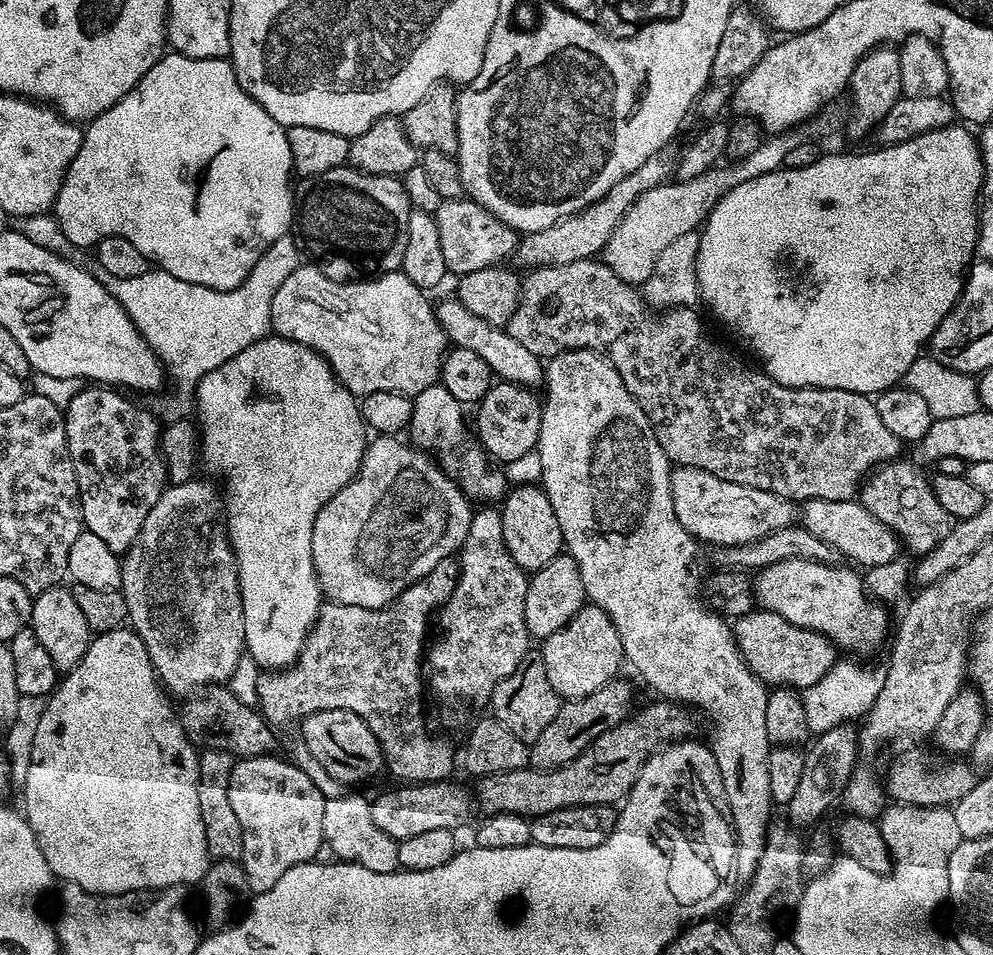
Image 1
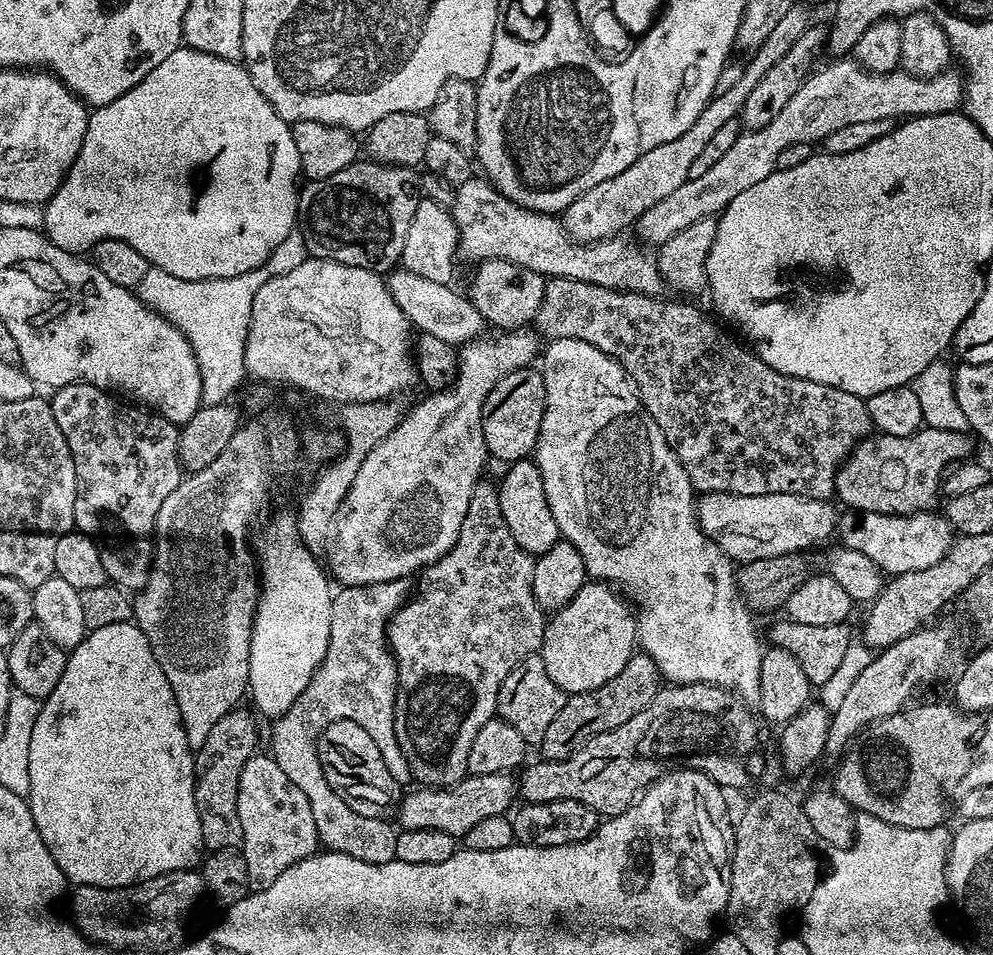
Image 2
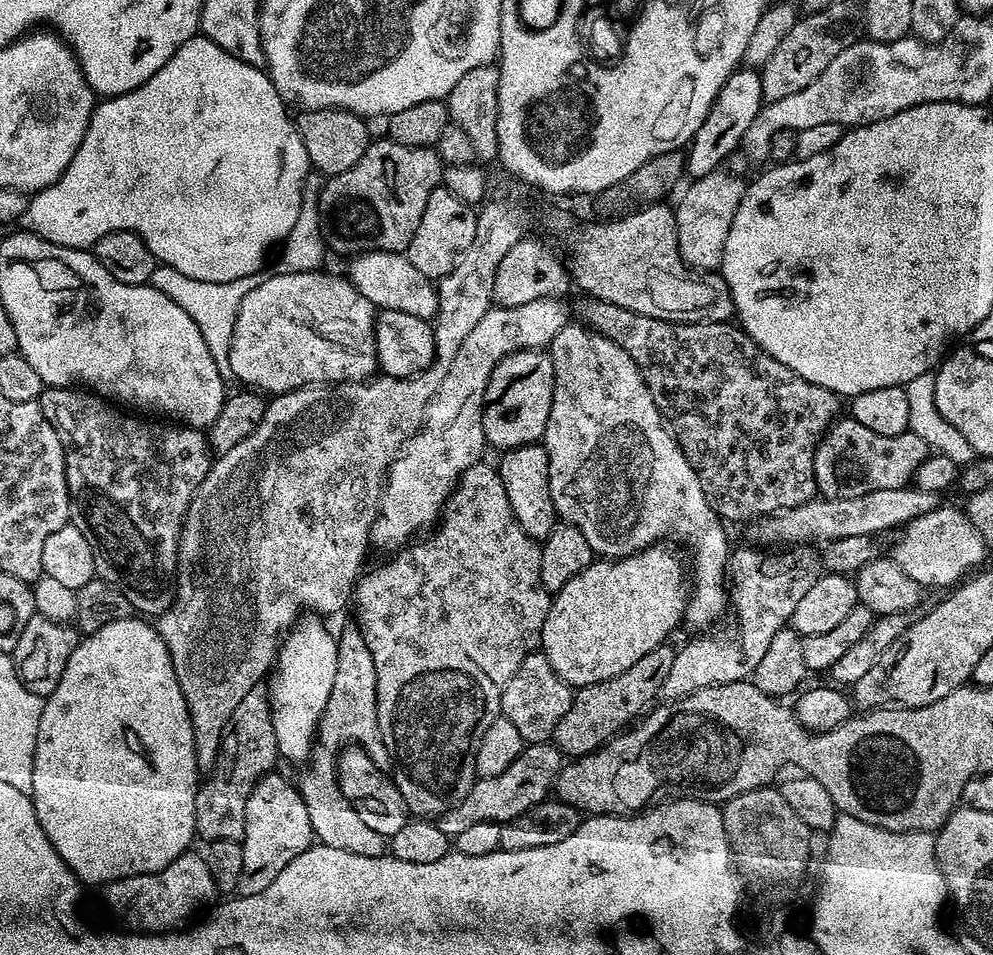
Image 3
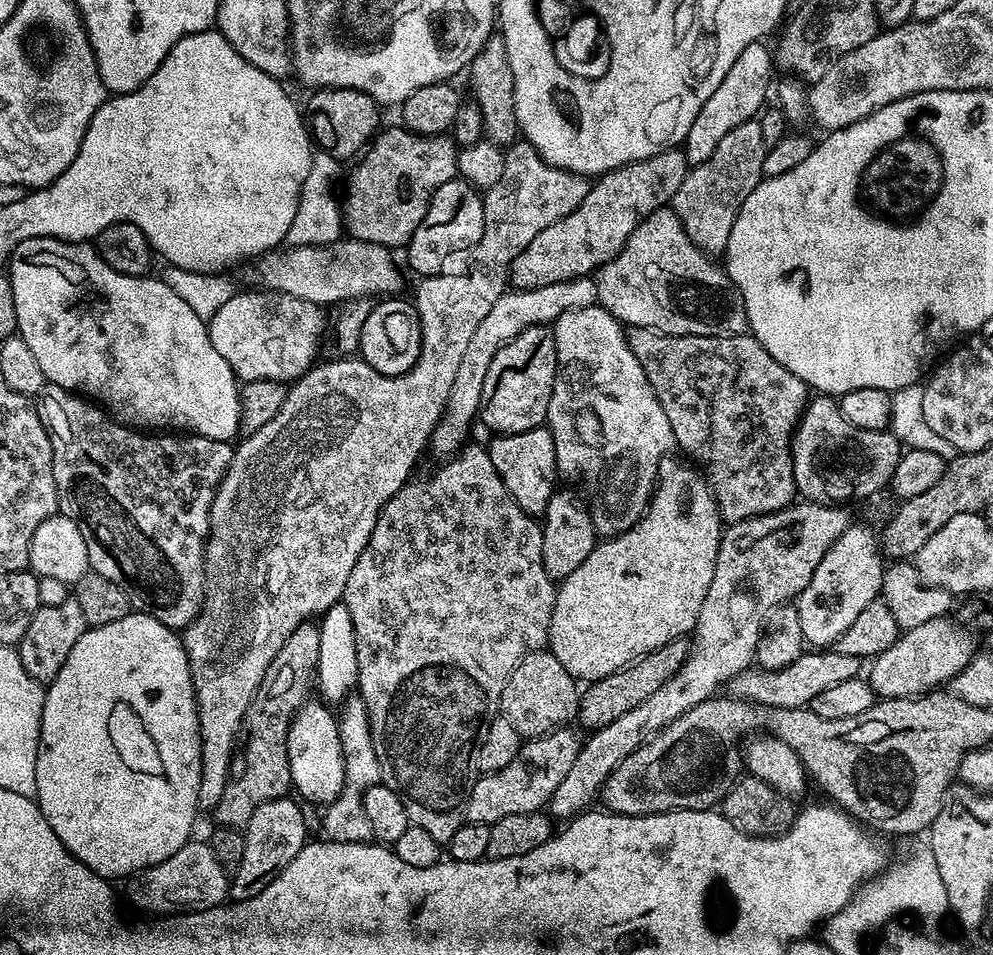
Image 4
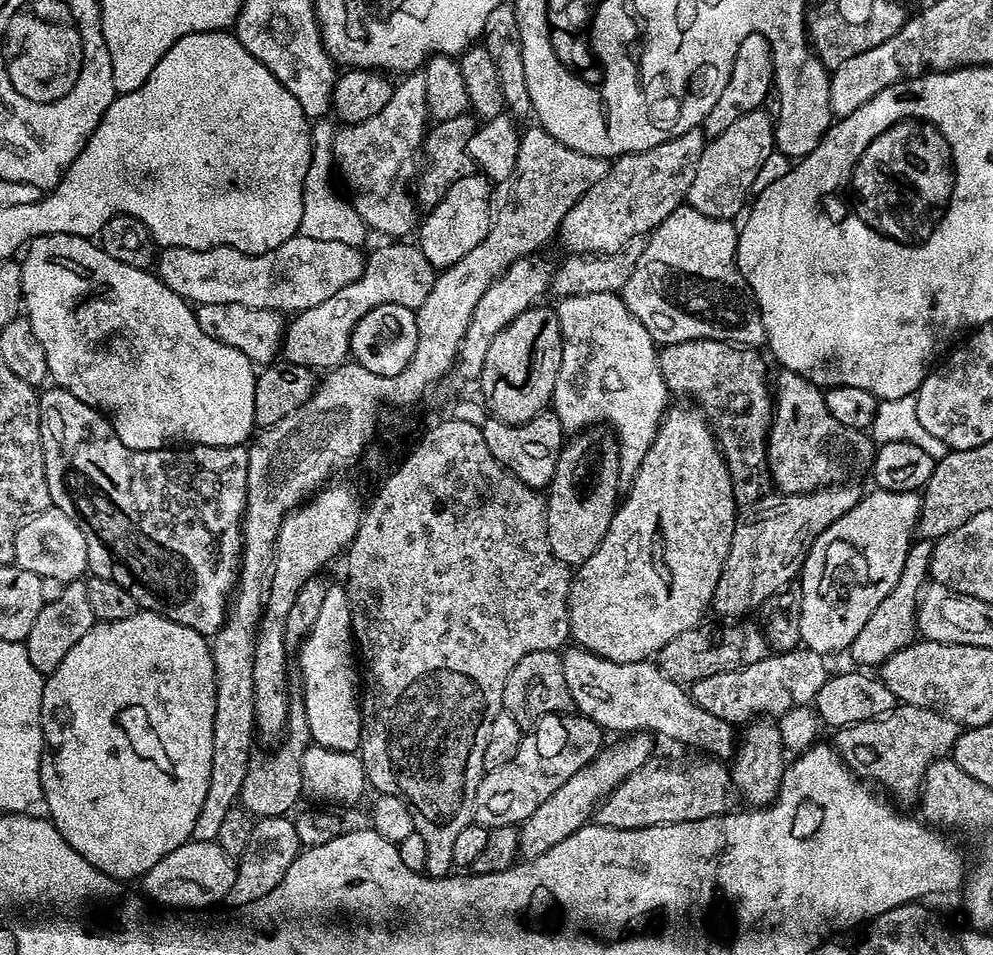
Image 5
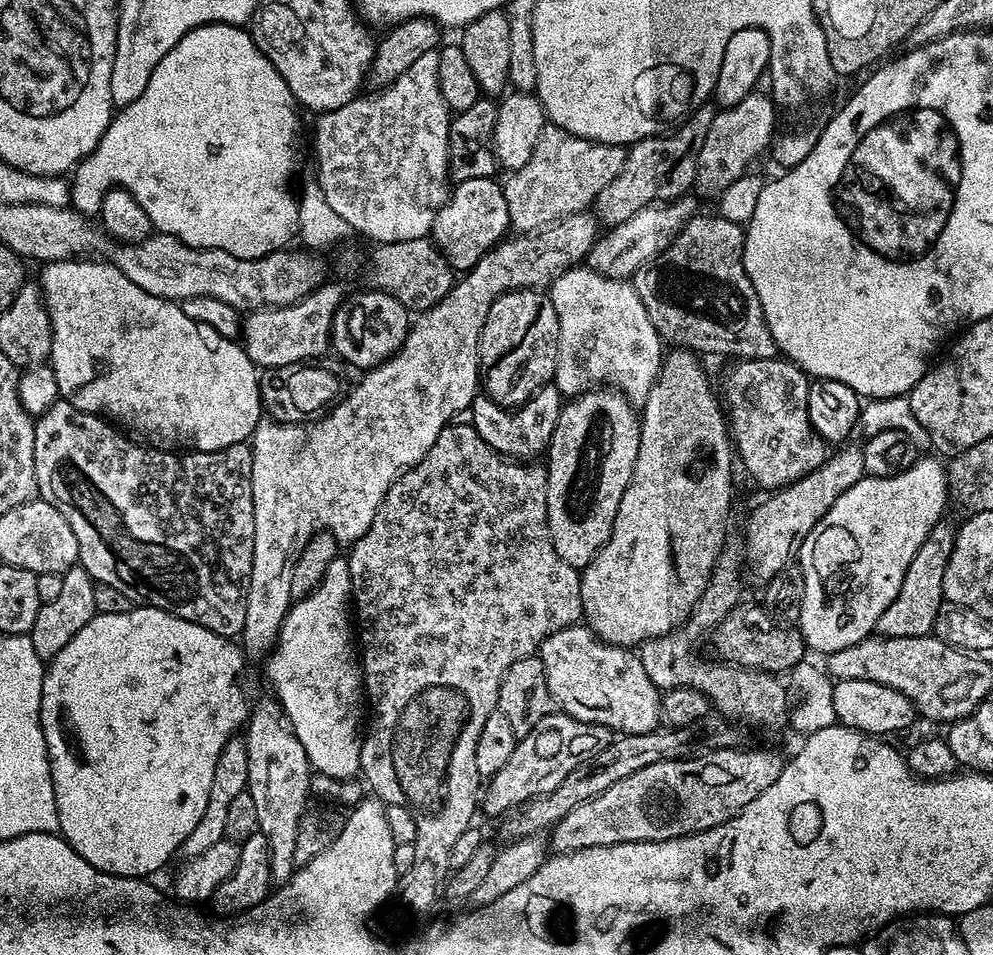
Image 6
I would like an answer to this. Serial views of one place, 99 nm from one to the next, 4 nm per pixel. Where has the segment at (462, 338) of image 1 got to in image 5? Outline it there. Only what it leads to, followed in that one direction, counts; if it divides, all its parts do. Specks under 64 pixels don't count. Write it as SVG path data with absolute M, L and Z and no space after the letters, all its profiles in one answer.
M297 234L282 246L253 256L225 244L217 248L166 248L155 257L154 272L174 294L196 306L237 304L295 314L319 306L342 286L357 280L365 259L361 249L346 246L346 242L321 242Z

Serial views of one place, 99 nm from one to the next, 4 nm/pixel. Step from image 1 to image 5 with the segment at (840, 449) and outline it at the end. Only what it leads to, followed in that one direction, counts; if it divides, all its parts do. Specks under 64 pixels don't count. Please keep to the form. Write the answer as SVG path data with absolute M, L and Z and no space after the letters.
M691 340L666 344L659 349L660 369L669 393L673 397L689 396L691 403L704 414L705 420L712 425L716 444L724 455L726 466L730 470L732 489L737 505L747 506L755 500L761 500L769 491L768 474L768 430L772 426L774 411L774 392L770 387L770 372L764 365L761 353L755 348L745 348L728 343L727 340Z

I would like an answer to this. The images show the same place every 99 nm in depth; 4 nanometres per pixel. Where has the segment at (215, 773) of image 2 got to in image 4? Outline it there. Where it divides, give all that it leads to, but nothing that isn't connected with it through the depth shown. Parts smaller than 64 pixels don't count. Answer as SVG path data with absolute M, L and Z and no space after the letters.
M305 622L282 642L282 650L274 654L274 662L266 666L262 682L240 723L239 747L232 757L230 776L226 790L214 810L215 823L221 828L243 830L248 827L254 810L262 802L278 800L289 795L292 788L290 778L290 754L288 753L288 731L298 709L306 703L308 683L313 683L314 669L320 663L320 625Z

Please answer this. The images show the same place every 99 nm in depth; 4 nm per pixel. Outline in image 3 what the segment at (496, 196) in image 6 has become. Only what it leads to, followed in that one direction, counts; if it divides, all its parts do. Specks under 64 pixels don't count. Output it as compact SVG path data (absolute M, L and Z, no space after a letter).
M443 186L436 188L426 201L426 210L422 210L422 222L418 222L418 230L414 230L414 238L406 253L408 261L418 270L422 270L422 274L426 274L433 282L439 281L441 276L447 276L460 253L467 250L470 242L474 242L477 215L477 209L473 205L458 202L458 198L454 198L454 194L450 194L450 190L446 190Z

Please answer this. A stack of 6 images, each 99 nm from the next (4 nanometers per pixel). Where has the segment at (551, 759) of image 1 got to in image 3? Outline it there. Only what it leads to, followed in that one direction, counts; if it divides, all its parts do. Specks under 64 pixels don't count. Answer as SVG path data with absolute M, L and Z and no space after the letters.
M668 642L659 644L657 648L650 650L650 654L642 654L642 658L638 658L638 662L630 666L630 670L614 678L606 678L606 682L575 689L570 710L566 710L566 715L560 719L558 726L554 726L551 743L565 757L587 756L588 753L604 747L613 736L627 729L637 718L643 717L660 696L666 674L670 674L670 666L674 666L677 649L670 645Z

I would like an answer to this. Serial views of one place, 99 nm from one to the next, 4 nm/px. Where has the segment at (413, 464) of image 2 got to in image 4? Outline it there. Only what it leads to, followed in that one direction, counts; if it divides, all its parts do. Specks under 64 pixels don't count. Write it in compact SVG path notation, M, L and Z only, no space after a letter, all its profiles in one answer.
M591 275L578 276L564 282L554 282L552 286L538 286L538 290L504 291L498 298L498 302L490 306L490 314L486 314L486 318L478 322L478 330L474 330L474 334L470 337L462 363L458 365L458 378L454 378L448 405L444 407L440 421L436 423L436 429L432 431L431 451L436 451L440 458L448 458L464 447L469 439L468 431L472 428L472 420L474 424L480 410L486 370L490 370L490 362L494 362L494 354L498 354L502 346L518 338L518 334L522 334L522 330L530 326L551 325L571 308L591 308L596 303L596 281Z

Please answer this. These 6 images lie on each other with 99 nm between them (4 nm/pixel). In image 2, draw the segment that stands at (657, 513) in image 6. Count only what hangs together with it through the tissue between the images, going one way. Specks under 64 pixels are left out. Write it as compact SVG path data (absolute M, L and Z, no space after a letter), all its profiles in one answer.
M585 582L544 626L544 643L539 655L546 662L546 674L566 694L598 690L614 674L622 674L626 662L637 651L636 617L629 601L617 589L603 582Z

